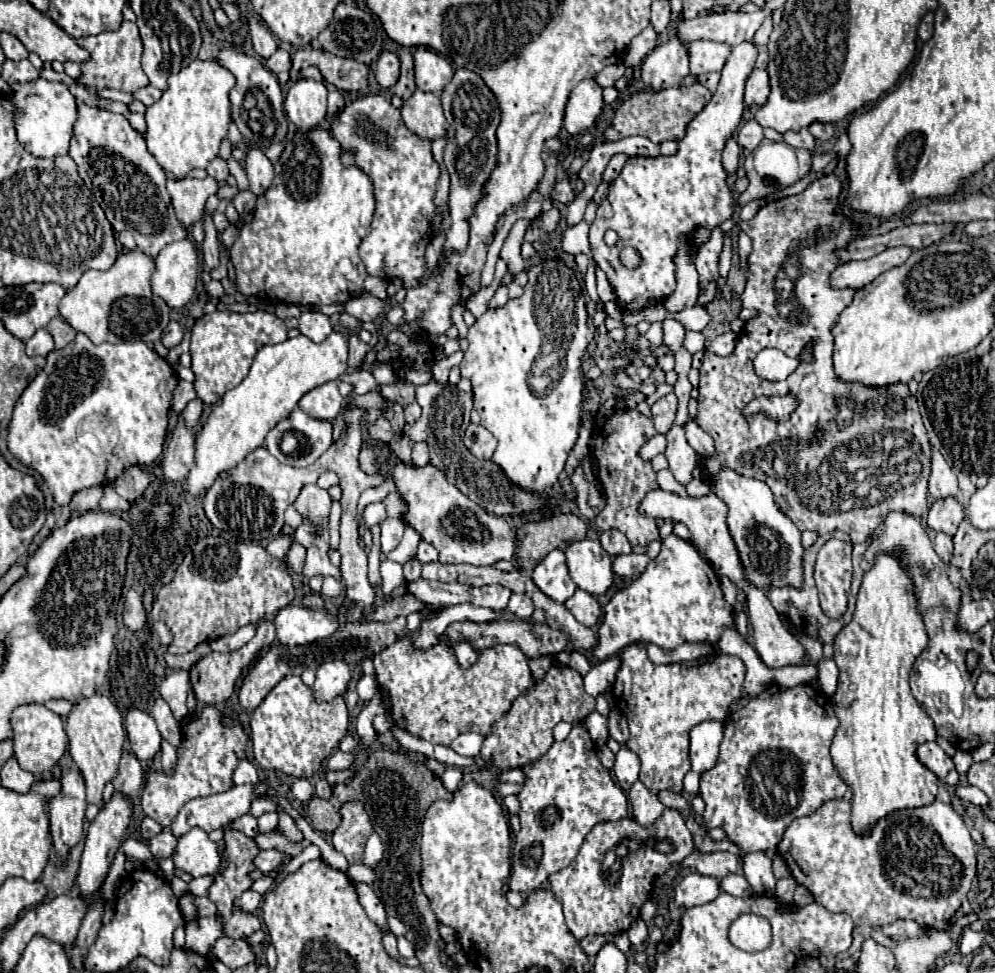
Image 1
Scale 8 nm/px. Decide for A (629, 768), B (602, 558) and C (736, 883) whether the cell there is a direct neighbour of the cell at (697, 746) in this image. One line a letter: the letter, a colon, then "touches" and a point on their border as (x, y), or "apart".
A: apart
B: apart
C: apart

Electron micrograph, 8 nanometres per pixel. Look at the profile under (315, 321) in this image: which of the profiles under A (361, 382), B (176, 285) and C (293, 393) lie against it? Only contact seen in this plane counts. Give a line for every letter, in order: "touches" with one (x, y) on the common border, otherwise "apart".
A: apart
B: apart
C: touches (316, 341)

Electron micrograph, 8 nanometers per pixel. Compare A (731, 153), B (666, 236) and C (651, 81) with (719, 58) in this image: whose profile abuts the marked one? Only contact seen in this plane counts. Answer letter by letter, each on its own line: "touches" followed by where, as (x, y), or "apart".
A: apart
B: touches (726, 59)
C: touches (688, 59)

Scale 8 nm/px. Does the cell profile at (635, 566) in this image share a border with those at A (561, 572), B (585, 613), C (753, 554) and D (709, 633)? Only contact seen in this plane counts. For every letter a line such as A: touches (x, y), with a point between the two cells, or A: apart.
A: apart
B: apart
C: apart
D: touches (641, 572)

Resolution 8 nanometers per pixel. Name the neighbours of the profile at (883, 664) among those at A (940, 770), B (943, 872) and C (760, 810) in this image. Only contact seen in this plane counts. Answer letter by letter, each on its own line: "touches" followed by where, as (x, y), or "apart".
A: touches (922, 762)
B: touches (882, 817)
C: touches (830, 746)

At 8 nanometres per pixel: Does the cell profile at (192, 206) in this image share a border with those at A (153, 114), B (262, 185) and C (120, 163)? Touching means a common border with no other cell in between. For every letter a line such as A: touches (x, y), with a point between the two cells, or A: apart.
A: touches (175, 177)
B: apart
C: touches (172, 204)

